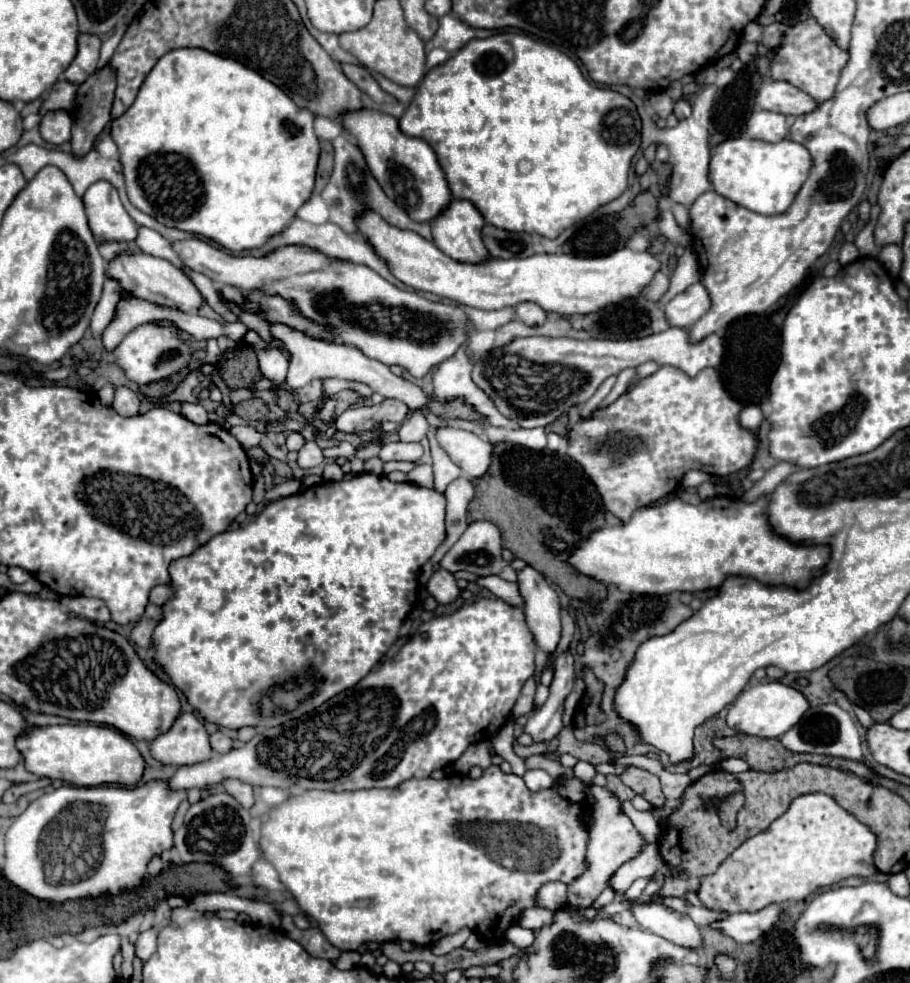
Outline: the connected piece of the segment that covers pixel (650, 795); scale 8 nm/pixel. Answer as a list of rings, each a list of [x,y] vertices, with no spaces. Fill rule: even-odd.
[[[629,766],[627,772],[621,776],[623,784],[627,784],[635,794],[641,794],[653,808],[661,808],[665,804],[665,796],[661,796],[661,784],[659,778],[649,774],[647,770]]]

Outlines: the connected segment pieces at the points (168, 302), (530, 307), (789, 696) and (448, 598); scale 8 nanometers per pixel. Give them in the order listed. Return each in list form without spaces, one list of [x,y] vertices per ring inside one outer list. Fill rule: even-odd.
[[[143,252],[133,254],[133,256],[119,254],[111,262],[111,268],[109,268],[107,276],[119,280],[123,292],[129,292],[133,296],[145,298],[145,300],[155,302],[155,304],[177,308],[181,312],[189,312],[189,308],[199,310],[201,306],[205,306],[205,296],[197,290],[197,286],[179,268],[175,268],[171,262],[155,258],[151,254],[143,254]]]
[[[523,302],[515,306],[515,310],[517,310],[517,318],[527,326],[541,326],[547,320],[547,312],[533,302]]]
[[[779,680],[759,682],[743,690],[733,706],[727,712],[727,724],[739,732],[761,736],[761,738],[781,738],[789,728],[801,720],[801,716],[809,710],[809,700],[795,688],[781,684]]]
[[[439,568],[427,582],[427,592],[429,596],[433,596],[439,604],[451,604],[457,600],[459,596],[459,586],[453,578],[451,572],[445,572],[443,568]]]

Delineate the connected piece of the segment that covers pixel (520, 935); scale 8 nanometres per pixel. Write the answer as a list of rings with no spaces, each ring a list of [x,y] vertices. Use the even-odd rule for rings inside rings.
[[[513,924],[513,926],[507,930],[505,938],[507,938],[511,944],[519,946],[521,950],[525,950],[525,948],[529,948],[529,946],[533,944],[533,940],[535,940],[535,930],[521,928],[519,924]]]

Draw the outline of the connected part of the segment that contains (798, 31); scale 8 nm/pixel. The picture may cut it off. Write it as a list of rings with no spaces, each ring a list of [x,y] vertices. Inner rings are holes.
[[[807,16],[797,24],[773,22],[765,26],[761,44],[767,50],[773,50],[773,60],[769,64],[771,78],[785,80],[799,90],[805,90],[819,102],[825,102],[833,96],[839,74],[849,60],[849,54],[835,44],[835,40],[825,32],[825,28],[821,28],[821,24],[817,24],[817,18],[813,16]]]

